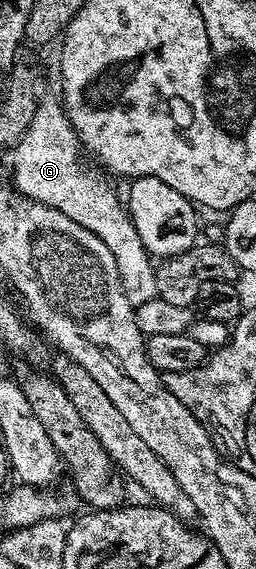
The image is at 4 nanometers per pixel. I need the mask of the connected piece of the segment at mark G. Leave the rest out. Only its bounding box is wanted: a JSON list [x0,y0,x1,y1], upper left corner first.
[17,95,158,306]

